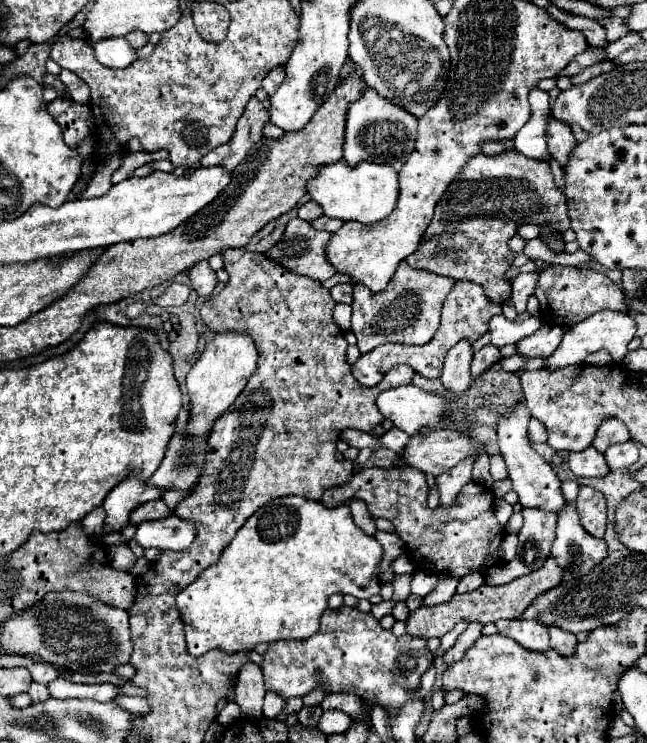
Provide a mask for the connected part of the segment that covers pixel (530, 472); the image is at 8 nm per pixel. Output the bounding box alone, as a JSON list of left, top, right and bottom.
[497,400,565,512]

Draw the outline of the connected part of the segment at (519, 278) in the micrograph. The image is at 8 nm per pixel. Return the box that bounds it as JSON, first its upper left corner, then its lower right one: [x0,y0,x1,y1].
[511,270,539,312]

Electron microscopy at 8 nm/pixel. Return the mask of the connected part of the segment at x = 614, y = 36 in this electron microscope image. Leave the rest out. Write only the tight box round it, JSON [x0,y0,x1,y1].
[599,18,629,42]

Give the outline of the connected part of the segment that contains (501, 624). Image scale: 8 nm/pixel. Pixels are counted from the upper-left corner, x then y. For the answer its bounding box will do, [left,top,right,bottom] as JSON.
[495,620,551,652]

